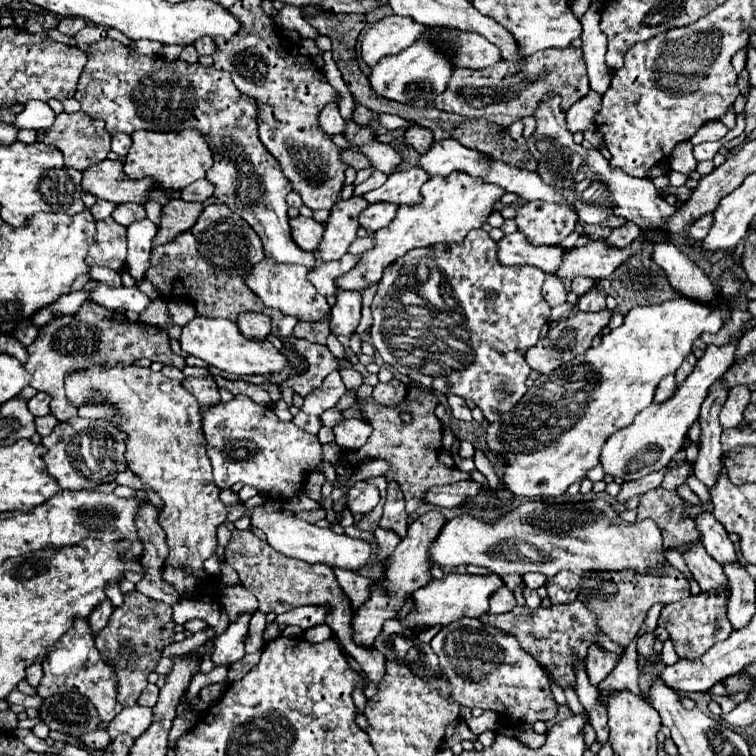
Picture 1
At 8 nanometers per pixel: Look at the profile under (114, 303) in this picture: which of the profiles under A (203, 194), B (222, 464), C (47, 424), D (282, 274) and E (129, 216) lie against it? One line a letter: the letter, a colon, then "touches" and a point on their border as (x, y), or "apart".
A: apart
B: apart
C: apart
D: apart
E: apart

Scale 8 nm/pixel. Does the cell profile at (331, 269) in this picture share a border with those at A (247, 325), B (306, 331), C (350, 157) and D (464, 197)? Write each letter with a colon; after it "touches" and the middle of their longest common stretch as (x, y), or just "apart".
A: apart
B: apart
C: apart
D: touches (346, 272)

